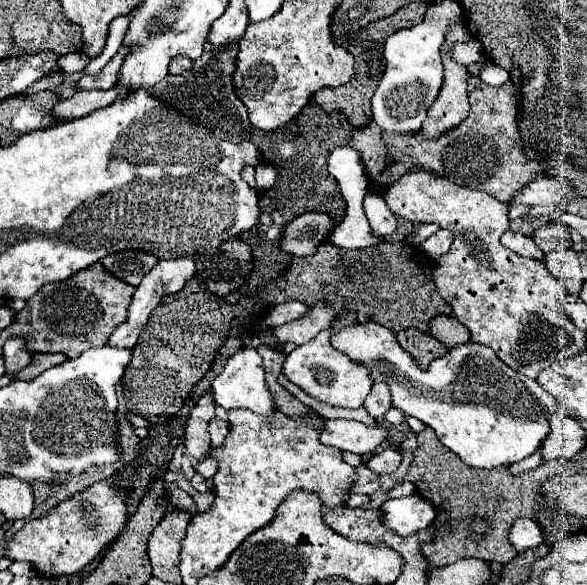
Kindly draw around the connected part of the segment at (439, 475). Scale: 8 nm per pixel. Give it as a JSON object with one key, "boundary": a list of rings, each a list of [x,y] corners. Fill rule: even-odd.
{"boundary":[[[424,428],[418,434],[418,450],[414,452],[414,462],[404,480],[416,486],[416,494],[432,502],[436,510],[436,524],[450,522],[456,526],[456,532],[442,532],[442,536],[438,536],[434,544],[422,548],[428,562],[432,566],[448,566],[460,558],[478,558],[484,562],[508,564],[516,556],[516,550],[508,540],[508,530],[516,518],[534,518],[540,496],[540,492],[534,492],[538,476],[542,476],[542,464],[520,476],[510,476],[508,468],[470,468],[462,464],[462,460],[458,460],[458,456],[454,456],[454,452],[450,452],[442,442],[438,442],[432,428]],[[470,516],[482,516],[488,520],[490,530],[486,532],[484,540],[468,538],[468,528],[464,520]]]}

